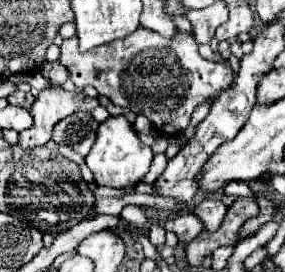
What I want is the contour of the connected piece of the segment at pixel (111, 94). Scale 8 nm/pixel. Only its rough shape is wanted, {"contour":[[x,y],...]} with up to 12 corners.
{"contour":[[143,26],[85,54],[63,40],[77,88],[181,134],[229,68],[193,36]]}

